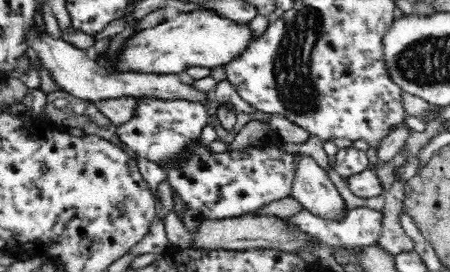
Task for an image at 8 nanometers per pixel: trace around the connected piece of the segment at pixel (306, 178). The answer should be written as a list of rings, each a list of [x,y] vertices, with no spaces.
[[[299,154],[291,195],[304,206],[304,210],[325,220],[341,222],[350,211],[324,169],[304,154]]]

